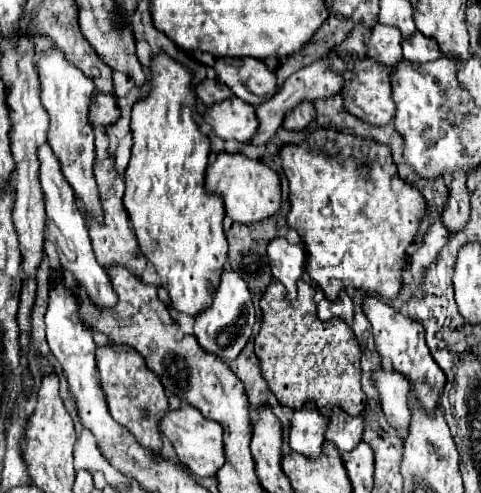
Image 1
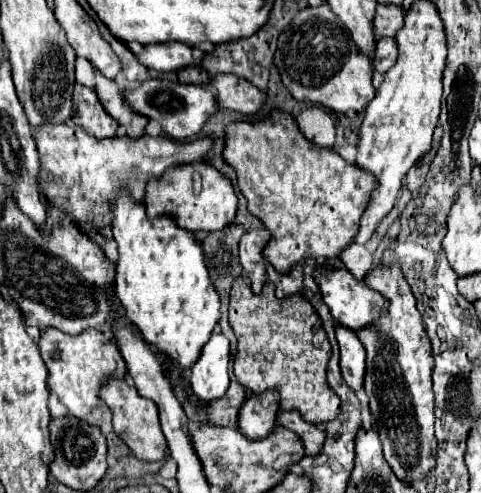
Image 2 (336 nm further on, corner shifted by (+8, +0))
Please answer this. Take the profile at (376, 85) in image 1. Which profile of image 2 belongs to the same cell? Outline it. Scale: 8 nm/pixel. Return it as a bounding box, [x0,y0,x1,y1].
[274,4,398,114]

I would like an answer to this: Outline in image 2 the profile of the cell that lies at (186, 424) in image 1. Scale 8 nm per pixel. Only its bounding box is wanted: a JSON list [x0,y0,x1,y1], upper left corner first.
[100,380,168,462]

